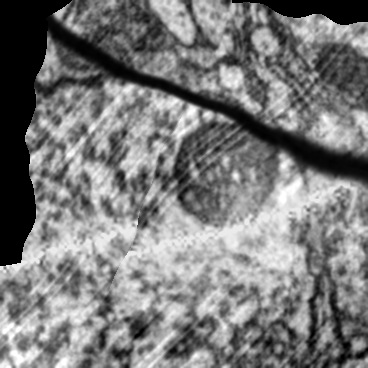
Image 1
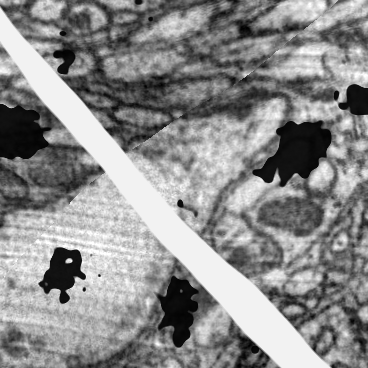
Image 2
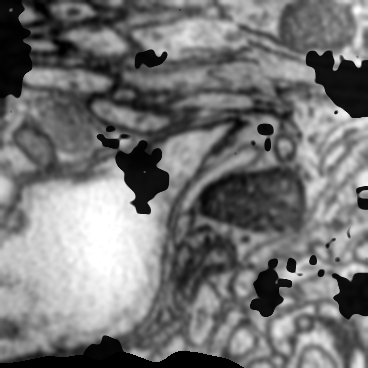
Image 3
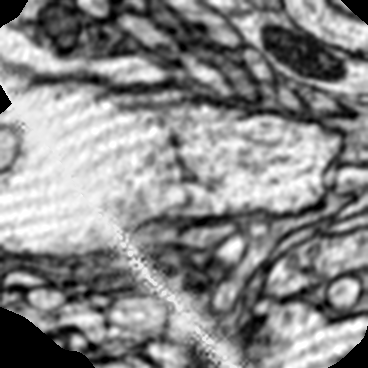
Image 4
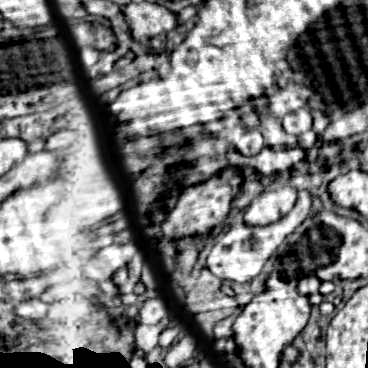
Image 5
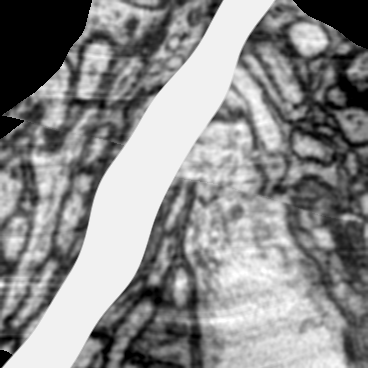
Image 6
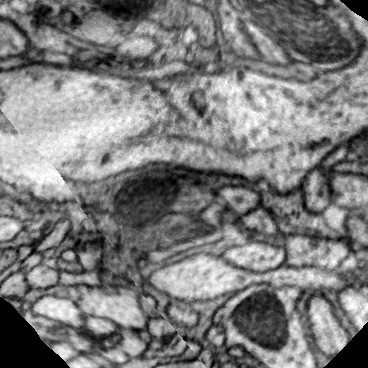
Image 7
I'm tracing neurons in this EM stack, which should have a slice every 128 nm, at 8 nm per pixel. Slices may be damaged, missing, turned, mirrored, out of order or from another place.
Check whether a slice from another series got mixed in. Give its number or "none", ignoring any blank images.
1

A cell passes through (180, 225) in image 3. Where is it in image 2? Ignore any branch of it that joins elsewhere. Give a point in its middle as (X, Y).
(226, 228)

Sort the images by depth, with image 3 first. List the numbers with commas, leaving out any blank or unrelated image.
3, 2, 6, 4, 7, 5

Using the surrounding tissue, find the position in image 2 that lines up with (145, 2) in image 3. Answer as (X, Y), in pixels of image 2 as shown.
(142, 27)

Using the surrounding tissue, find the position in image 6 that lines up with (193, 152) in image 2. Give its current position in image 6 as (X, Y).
(224, 222)

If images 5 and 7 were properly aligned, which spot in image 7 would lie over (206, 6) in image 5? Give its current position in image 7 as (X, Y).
(310, 69)

